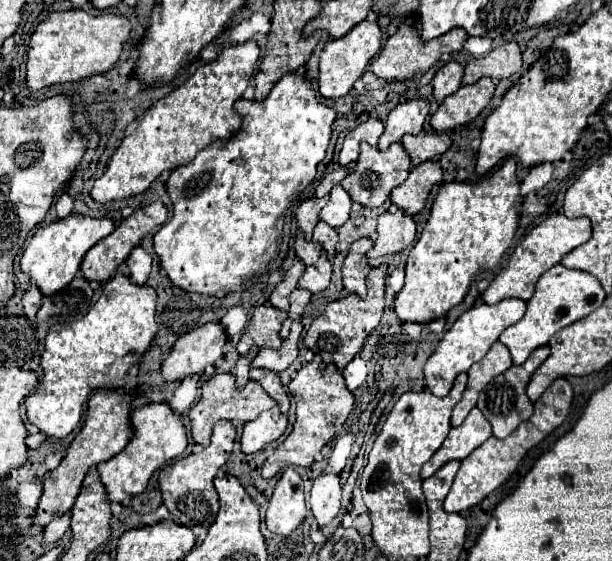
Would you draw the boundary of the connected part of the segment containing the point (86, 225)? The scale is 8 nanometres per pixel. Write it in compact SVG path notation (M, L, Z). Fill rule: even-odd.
M70 213L66 219L58 219L56 223L36 229L34 237L30 239L30 245L26 247L20 259L20 269L38 285L42 295L52 297L74 279L84 255L98 241L108 237L112 231L114 231L114 223L110 219L92 219L92 217Z

